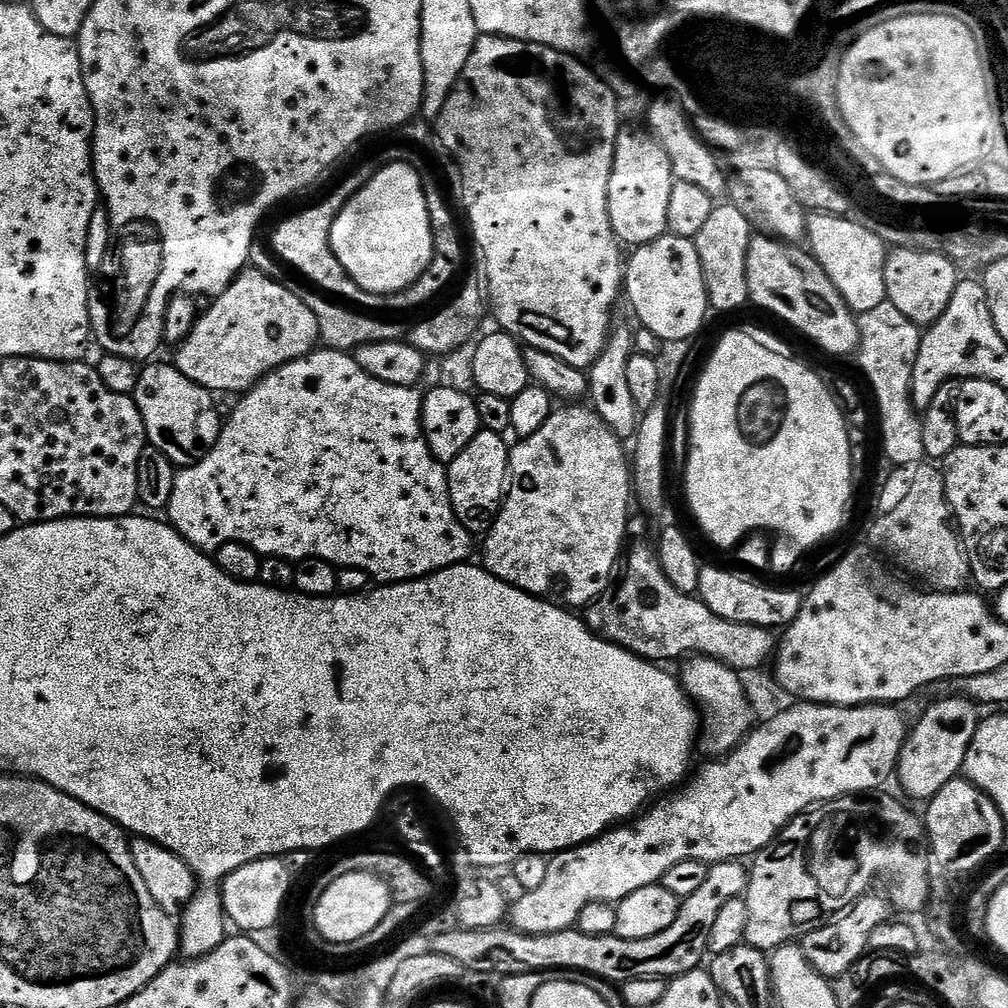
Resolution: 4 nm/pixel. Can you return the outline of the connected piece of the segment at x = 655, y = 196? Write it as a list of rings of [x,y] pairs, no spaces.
[[[628,132],[614,144],[608,213],[614,234],[624,246],[649,244],[668,232],[670,194],[674,183],[672,163],[658,141],[652,139],[651,135],[643,135]]]

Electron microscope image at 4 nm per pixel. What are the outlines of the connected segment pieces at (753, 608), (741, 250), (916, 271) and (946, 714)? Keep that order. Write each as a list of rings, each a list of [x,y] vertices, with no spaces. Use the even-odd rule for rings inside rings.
[[[701,567],[699,599],[703,600],[707,608],[718,618],[726,618],[730,622],[749,624],[769,630],[783,629],[792,623],[800,613],[802,607],[801,593],[792,592],[767,583],[759,584],[759,579],[741,576],[739,571],[724,568]]]
[[[731,202],[713,207],[706,226],[696,235],[695,245],[698,258],[702,262],[704,281],[708,291],[708,302],[720,312],[736,312],[749,303],[747,284],[747,254],[754,237],[752,223],[742,214],[742,210]]]
[[[897,248],[887,253],[884,262],[887,303],[898,306],[906,318],[921,326],[935,324],[937,318],[950,306],[950,298],[958,283],[957,265],[939,251],[918,248]]]
[[[959,694],[949,695],[949,700],[940,700],[932,704],[924,712],[924,717],[916,724],[916,729],[907,733],[904,746],[900,750],[900,763],[898,765],[898,780],[900,784],[916,800],[927,802],[932,799],[946,782],[957,779],[964,767],[964,759],[970,750],[970,742],[974,738],[977,728],[982,719],[981,709],[970,700],[965,700]]]

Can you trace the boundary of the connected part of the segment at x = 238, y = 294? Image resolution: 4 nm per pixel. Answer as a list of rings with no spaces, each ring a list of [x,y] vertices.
[[[245,270],[211,301],[208,309],[203,309],[188,339],[175,349],[174,367],[188,380],[208,389],[213,394],[219,392],[247,393],[256,387],[265,376],[292,360],[302,359],[317,347],[320,327],[314,314],[296,297],[295,291],[278,280],[271,280],[255,270]]]

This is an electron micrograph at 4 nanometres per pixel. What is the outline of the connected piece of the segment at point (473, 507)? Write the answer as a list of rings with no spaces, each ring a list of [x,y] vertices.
[[[479,432],[470,442],[470,446],[466,446],[466,450],[462,450],[462,454],[458,454],[458,458],[454,458],[452,463],[447,465],[448,476],[448,494],[452,500],[453,510],[456,512],[456,518],[468,532],[471,534],[484,534],[491,528],[492,523],[496,520],[496,515],[500,513],[506,495],[506,485],[510,480],[508,471],[508,453],[510,451],[509,441],[504,441],[505,437],[498,432]]]

